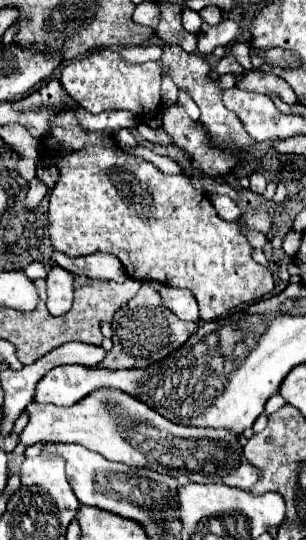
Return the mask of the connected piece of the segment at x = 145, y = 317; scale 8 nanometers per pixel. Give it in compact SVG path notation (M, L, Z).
M141 285L139 293L133 299L129 299L123 305L123 309L115 311L111 321L113 347L107 351L105 359L97 367L105 367L111 371L149 367L165 359L171 351L179 349L197 327L199 327L197 321L189 321L189 323L181 321L177 315L173 315L169 309L163 307L161 295L157 291L153 291L149 285Z

